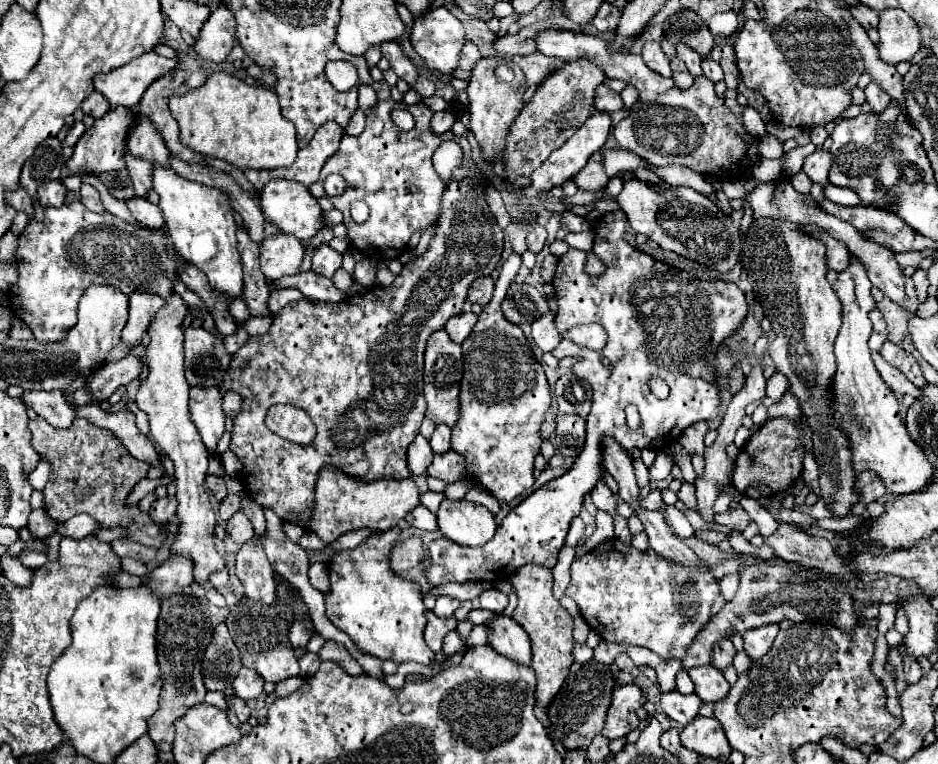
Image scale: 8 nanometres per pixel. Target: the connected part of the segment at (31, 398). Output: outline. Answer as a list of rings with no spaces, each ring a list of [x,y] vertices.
[[[23,391],[21,401],[53,427],[69,427],[75,419],[75,413],[61,391]]]

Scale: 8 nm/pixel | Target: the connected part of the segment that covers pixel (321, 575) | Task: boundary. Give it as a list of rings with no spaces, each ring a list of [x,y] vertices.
[[[313,563],[309,567],[309,583],[319,589],[319,591],[327,591],[329,589],[329,575],[327,575],[327,565],[325,563]]]

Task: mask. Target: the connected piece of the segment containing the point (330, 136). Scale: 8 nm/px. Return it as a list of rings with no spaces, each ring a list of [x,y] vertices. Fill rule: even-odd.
[[[329,121],[327,125],[321,125],[311,139],[311,143],[305,149],[297,151],[297,159],[291,167],[271,169],[271,171],[257,171],[257,169],[243,169],[249,183],[259,191],[267,181],[271,179],[293,179],[305,187],[315,183],[319,179],[319,171],[323,163],[339,149],[341,139],[341,127],[337,123]]]

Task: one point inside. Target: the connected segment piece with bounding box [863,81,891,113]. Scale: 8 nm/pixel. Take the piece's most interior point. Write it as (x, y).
(877, 98)

